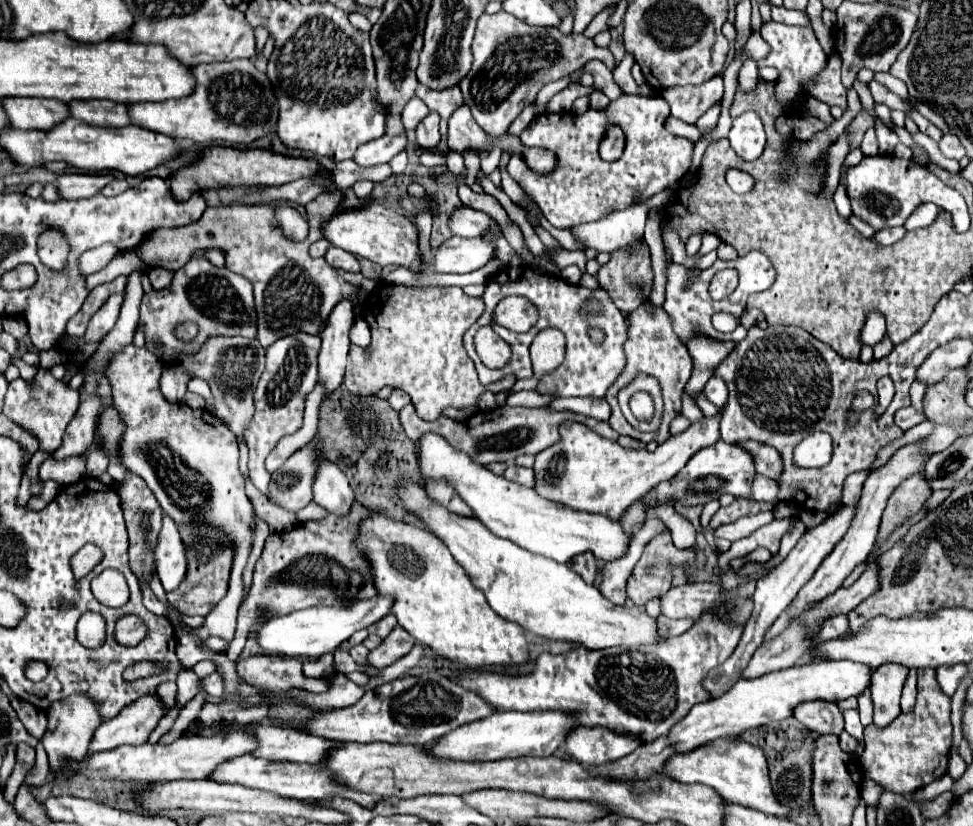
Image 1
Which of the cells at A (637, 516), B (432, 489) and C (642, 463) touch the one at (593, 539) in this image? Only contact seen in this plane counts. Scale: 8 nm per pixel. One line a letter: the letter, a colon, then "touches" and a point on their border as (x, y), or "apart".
A: touches (623, 527)
B: touches (441, 479)
C: touches (574, 508)

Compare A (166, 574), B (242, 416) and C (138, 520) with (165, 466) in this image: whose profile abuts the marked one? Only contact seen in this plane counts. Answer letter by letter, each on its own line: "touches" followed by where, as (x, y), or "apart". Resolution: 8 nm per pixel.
A: touches (170, 517)
B: touches (224, 424)
C: touches (149, 488)

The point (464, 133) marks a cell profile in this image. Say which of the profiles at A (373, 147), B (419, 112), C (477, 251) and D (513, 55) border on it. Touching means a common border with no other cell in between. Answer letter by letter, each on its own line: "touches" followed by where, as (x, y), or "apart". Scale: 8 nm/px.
A: apart
B: apart
C: apart
D: touches (477, 122)

